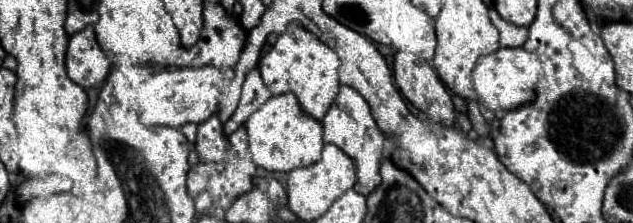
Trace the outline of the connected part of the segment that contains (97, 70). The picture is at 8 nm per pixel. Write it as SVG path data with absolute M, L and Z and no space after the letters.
M92 25L70 37L66 53L66 71L76 85L84 89L100 87L110 71L110 65L110 57L96 43Z

